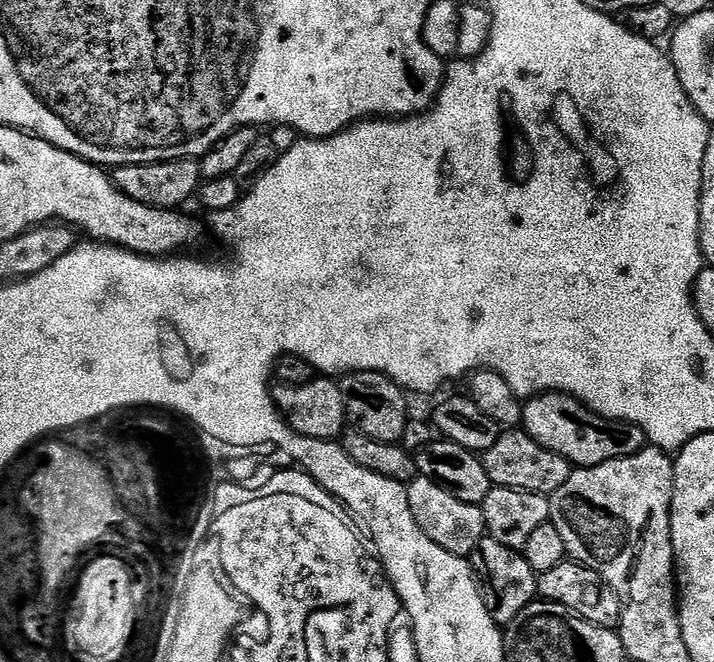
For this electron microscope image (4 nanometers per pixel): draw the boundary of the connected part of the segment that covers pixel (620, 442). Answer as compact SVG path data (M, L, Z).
M539 392L537 396L527 397L523 405L522 430L530 434L530 438L534 438L538 446L554 450L554 454L566 458L576 468L598 466L614 458L638 454L649 443L648 435L636 424L625 420L607 420L597 412L591 412L587 404L565 392Z

